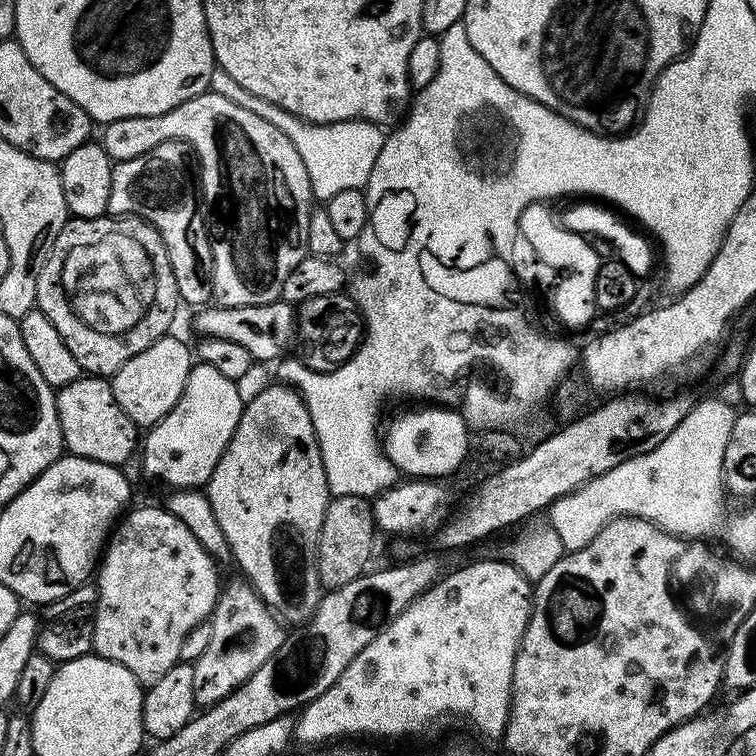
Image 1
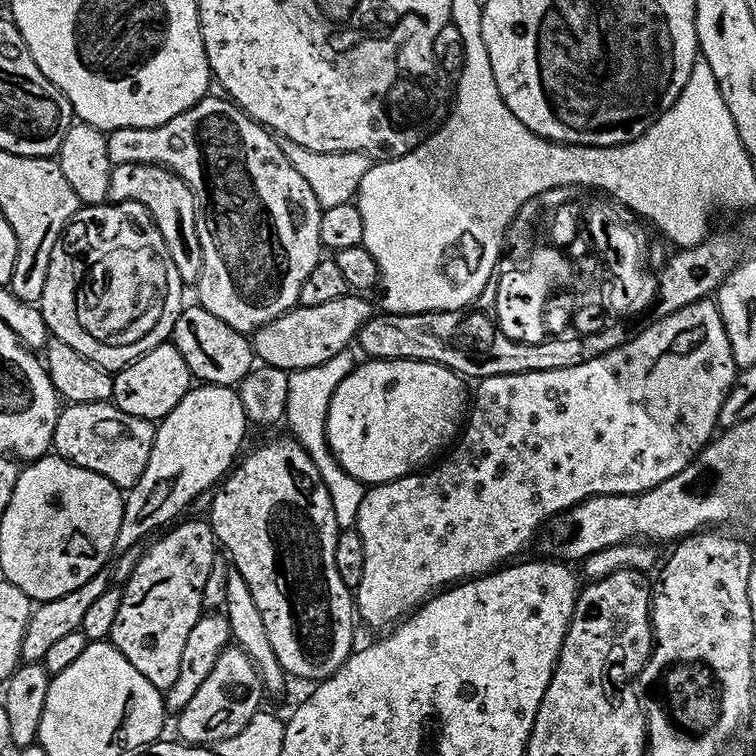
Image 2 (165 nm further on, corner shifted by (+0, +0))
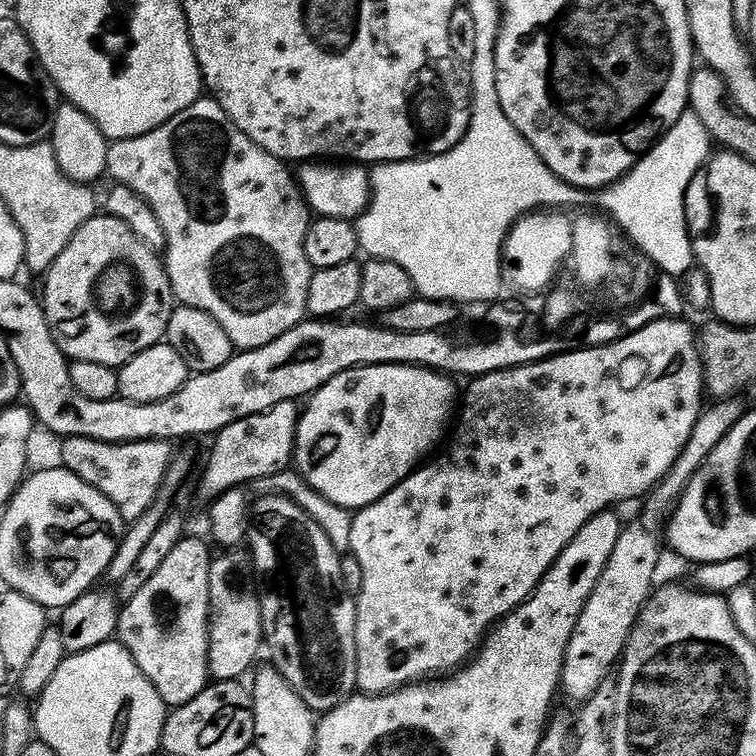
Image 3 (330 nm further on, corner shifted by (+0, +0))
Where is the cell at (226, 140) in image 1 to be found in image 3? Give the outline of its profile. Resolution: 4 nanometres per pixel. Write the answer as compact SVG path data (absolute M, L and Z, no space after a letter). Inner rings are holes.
M198 98L190 106L186 106L186 110L174 114L154 130L150 130L146 134L111 141L108 146L106 154L107 175L109 177L112 175L111 179L115 183L130 186L130 190L134 190L134 194L142 197L150 206L150 210L154 210L154 218L158 218L158 226L162 226L162 234L164 235L162 259L168 281L172 287L173 297L180 304L198 310L206 310L206 314L210 314L210 318L214 318L218 322L218 326L222 326L222 330L226 330L232 347L236 350L266 346L266 342L278 338L278 334L290 330L306 316L304 310L306 286L314 271L306 262L306 250L304 249L306 230L310 223L310 209L308 201L305 200L304 194L300 190L297 177L293 173L291 176L288 173L288 168L289 165L285 161L279 160L266 150L262 150L262 146L250 142L250 138L246 138L246 134L242 134L242 130L238 130L238 126L234 126L234 122L226 114L226 110L222 110L219 102L211 98Z

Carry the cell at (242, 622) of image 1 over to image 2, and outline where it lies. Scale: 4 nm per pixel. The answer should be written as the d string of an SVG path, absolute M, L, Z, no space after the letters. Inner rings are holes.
M224 648L222 654L218 654L218 662L214 662L214 670L210 670L194 698L190 698L175 717L175 735L185 744L213 746L238 734L252 716L261 711L260 692L262 685L256 663L241 648Z

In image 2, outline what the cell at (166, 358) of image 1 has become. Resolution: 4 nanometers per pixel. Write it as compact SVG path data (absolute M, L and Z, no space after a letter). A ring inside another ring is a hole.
M165 342L124 365L113 375L111 403L117 404L131 416L159 422L166 414L170 414L170 410L174 410L174 406L178 406L178 402L182 402L193 384L194 377L186 366L186 358L182 358L175 344Z

